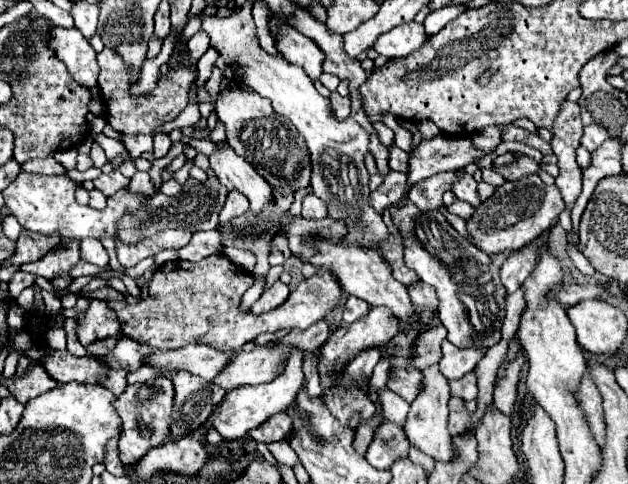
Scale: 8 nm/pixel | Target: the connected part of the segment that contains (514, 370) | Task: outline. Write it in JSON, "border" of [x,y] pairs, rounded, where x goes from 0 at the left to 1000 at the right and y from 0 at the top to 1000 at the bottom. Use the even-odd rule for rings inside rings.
{"border":[[[825,736],[809,760],[806,760],[806,781],[790,785],[787,793],[787,835],[806,851],[806,860],[815,855],[818,831],[822,831],[822,798],[825,798],[825,781],[828,781],[828,764],[834,752],[834,736]]]}

